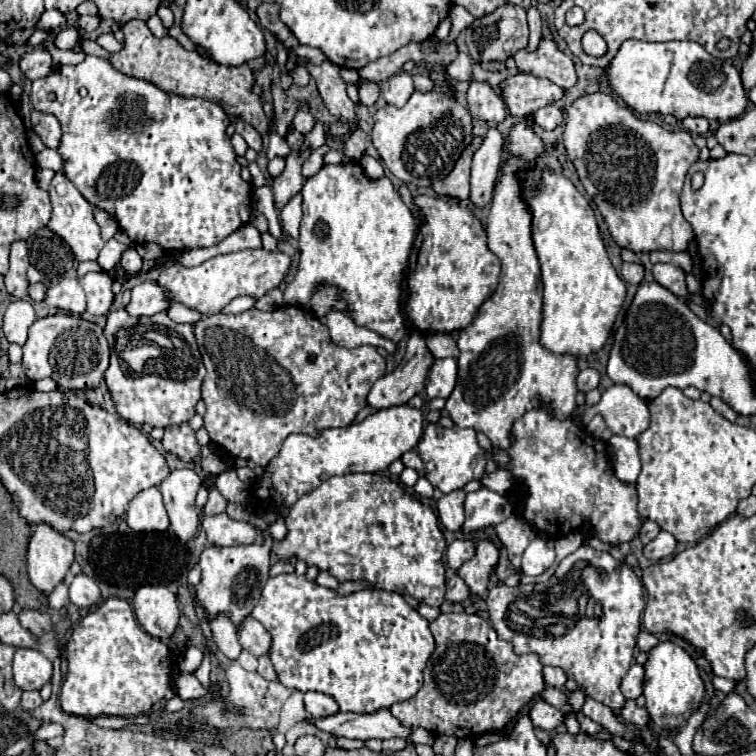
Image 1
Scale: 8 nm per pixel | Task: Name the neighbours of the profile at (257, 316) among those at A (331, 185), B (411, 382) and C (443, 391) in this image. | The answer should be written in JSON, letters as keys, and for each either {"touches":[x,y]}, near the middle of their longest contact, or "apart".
{"A":{"touches":[296,305]},"B":{"touches":[371,387]},"C":"apart"}

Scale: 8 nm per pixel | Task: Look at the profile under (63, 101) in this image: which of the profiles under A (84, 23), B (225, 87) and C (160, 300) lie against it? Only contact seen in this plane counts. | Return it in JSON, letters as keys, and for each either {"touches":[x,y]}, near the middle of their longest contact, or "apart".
{"A":"apart","B":{"touches":[158,86]},"C":"apart"}

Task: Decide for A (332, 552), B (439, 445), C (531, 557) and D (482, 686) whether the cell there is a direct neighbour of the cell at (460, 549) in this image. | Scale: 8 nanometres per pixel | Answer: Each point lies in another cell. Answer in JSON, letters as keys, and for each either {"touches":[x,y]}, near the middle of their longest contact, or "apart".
{"A":{"touches":[444,558]},"B":"apart","C":"apart","D":"apart"}

